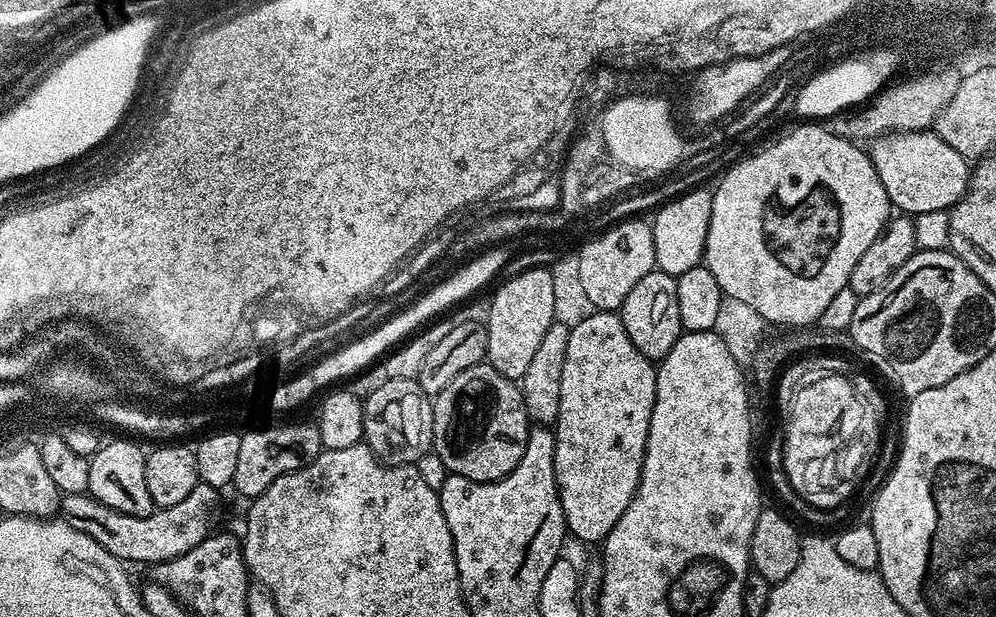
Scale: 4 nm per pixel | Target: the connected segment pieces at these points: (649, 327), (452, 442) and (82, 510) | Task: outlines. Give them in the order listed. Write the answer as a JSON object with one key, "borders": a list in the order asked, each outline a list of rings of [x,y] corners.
{"borders":[[[[654,270],[626,294],[626,302],[618,309],[622,326],[626,326],[626,334],[630,334],[630,342],[650,361],[659,362],[678,342],[682,335],[678,318],[678,286],[676,277],[665,272]]],[[[490,363],[462,370],[432,400],[432,451],[451,475],[479,484],[506,478],[522,462],[530,431],[528,411],[517,381],[508,380]]],[[[198,483],[175,506],[156,508],[149,516],[131,516],[110,510],[110,506],[87,494],[63,494],[58,516],[74,529],[94,538],[99,546],[114,554],[117,560],[129,565],[155,566],[168,560],[177,560],[182,554],[186,554],[186,550],[194,550],[198,542],[213,535],[221,527],[220,515],[224,512],[224,500],[220,496],[223,496],[221,489]]]]}

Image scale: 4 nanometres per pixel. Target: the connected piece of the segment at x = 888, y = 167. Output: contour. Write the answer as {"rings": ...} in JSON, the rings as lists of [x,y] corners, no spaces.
{"rings":[[[935,131],[894,132],[879,140],[871,141],[870,155],[872,164],[876,167],[878,178],[882,178],[882,186],[888,195],[889,205],[901,213],[913,218],[930,211],[951,210],[963,198],[967,191],[970,177],[970,164],[965,156],[958,154],[954,146],[946,146]]]}

